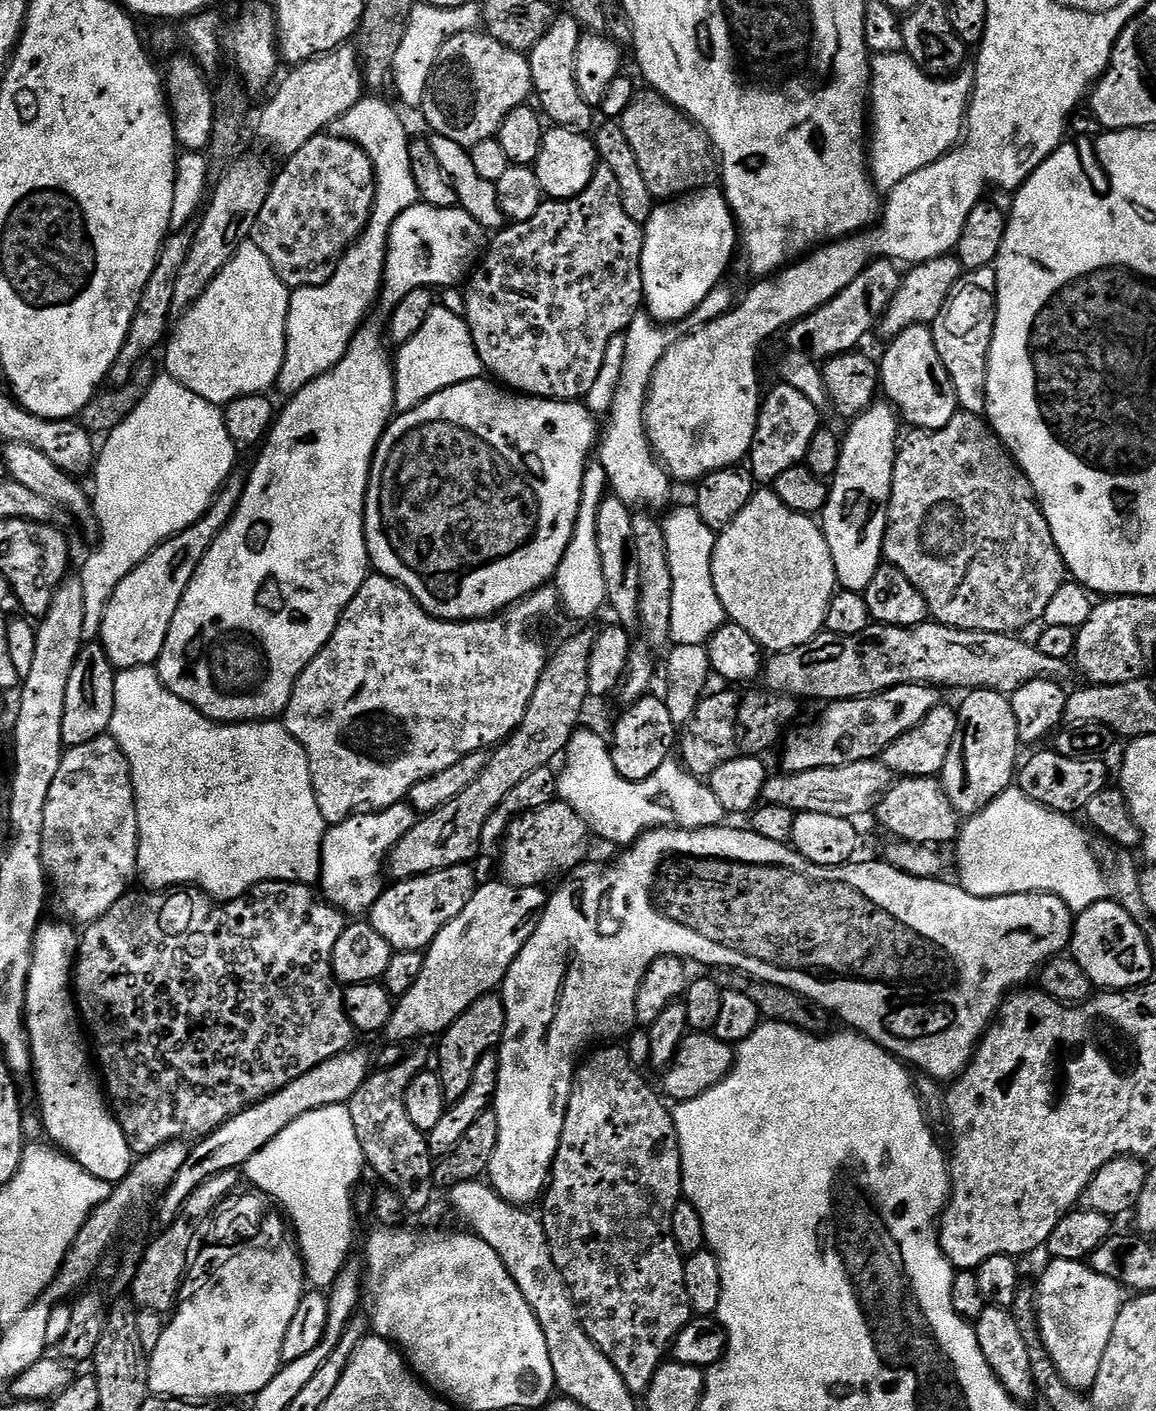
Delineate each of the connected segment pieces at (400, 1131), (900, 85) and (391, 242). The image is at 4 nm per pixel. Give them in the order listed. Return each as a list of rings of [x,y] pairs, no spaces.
[[[409,1051],[397,1065],[373,1071],[368,1080],[358,1086],[358,1094],[347,1102],[365,1165],[370,1172],[372,1168],[383,1187],[394,1190],[394,1194],[402,1198],[408,1214],[426,1211],[432,1204],[432,1192],[437,1191],[432,1180],[434,1157],[428,1148],[428,1137],[410,1122],[410,1114],[406,1114],[406,1090],[416,1075],[428,1067],[426,1053]]]
[[[904,52],[873,55],[871,61],[870,120],[874,127],[870,132],[870,175],[877,189],[887,194],[902,178],[938,162],[961,143],[973,77],[928,76]]]
[[[423,202],[410,206],[410,210],[398,214],[398,222],[394,222],[390,230],[379,307],[385,310],[396,308],[410,290],[443,290],[459,285],[459,280],[463,281],[477,267],[489,240],[484,227],[459,206],[439,208]]]

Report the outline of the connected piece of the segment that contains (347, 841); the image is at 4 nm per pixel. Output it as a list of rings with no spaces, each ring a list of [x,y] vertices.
[[[401,802],[380,812],[361,812],[346,822],[331,825],[325,831],[320,859],[318,892],[329,904],[345,914],[366,914],[378,902],[386,884],[380,881],[386,872],[386,861],[394,846],[416,825],[418,814],[412,805]]]

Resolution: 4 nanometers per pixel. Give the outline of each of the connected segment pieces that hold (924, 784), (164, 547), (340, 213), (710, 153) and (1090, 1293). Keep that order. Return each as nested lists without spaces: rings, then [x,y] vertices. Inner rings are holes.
[[[903,777],[895,781],[876,805],[874,816],[896,835],[893,837],[912,844],[955,843],[962,827],[962,818],[937,777]]]
[[[240,470],[233,471],[223,488],[213,498],[207,514],[198,523],[191,524],[186,530],[182,530],[176,536],[172,536],[158,545],[137,568],[130,570],[130,574],[126,574],[126,578],[122,578],[122,582],[118,582],[110,602],[106,606],[106,614],[100,619],[98,633],[98,642],[103,646],[106,658],[112,663],[113,669],[148,668],[151,664],[153,667],[159,661],[162,646],[166,646],[166,638],[170,634],[170,622],[174,622],[174,614],[178,610],[178,602],[182,602],[182,594],[186,594],[186,590],[190,586],[190,578],[194,578],[202,558],[206,558],[206,550],[210,550],[214,538],[218,538],[218,534],[222,534],[224,527],[230,522],[244,493],[245,479],[243,471],[241,473]]]
[[[331,134],[310,138],[302,150],[287,157],[283,163],[284,169],[275,173],[266,206],[262,206],[258,222],[254,222],[250,240],[262,250],[262,254],[266,254],[270,266],[274,266],[274,274],[278,274],[289,289],[322,286],[334,278],[344,252],[356,243],[370,222],[376,201],[374,166],[366,150]]]
[[[651,90],[637,91],[630,106],[618,118],[618,123],[634,150],[634,158],[638,158],[642,178],[646,178],[646,186],[650,186],[650,194],[657,201],[666,202],[672,197],[691,194],[700,188],[709,187],[717,179],[718,157],[711,140],[685,112],[675,108],[666,97]],[[672,176],[684,177],[680,184],[676,184]]]
[[[1052,1260],[1049,1265],[1040,1276],[1040,1288],[1036,1292],[1036,1325],[1040,1327],[1040,1337],[1056,1368],[1063,1369],[1064,1381],[1071,1388],[1091,1390],[1098,1366],[1102,1366],[1102,1354],[1110,1346],[1114,1322],[1118,1322],[1118,1314],[1126,1303],[1125,1289],[1114,1278],[1098,1274],[1084,1262]]]

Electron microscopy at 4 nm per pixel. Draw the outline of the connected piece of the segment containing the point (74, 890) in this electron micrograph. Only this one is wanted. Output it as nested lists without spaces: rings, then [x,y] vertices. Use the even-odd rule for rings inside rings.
[[[105,734],[82,746],[69,747],[46,797],[46,814],[42,822],[42,862],[54,889],[56,908],[64,915],[61,917],[73,925],[87,926],[102,918],[102,914],[106,914],[114,902],[127,896],[138,880],[139,845],[132,775],[126,754],[122,754],[116,739],[111,734]]]

